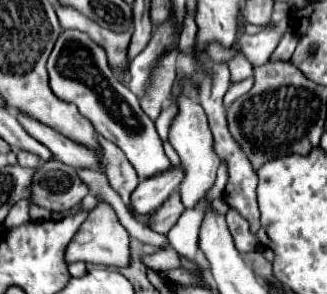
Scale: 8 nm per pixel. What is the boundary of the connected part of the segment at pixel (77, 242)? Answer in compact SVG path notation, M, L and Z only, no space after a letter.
M100 202L86 218L86 222L80 226L76 236L72 238L72 244L68 244L66 250L66 262L88 262L88 264L98 264L98 266L112 266L112 268L124 268L130 264L130 236L126 228L118 222L114 210L106 204Z

